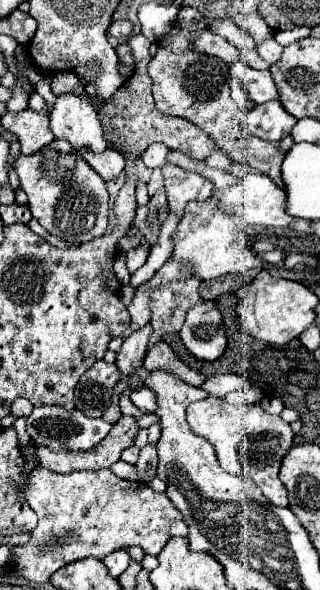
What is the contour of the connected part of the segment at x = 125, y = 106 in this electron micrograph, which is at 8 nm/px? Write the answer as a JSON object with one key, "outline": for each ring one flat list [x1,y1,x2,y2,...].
{"outline":[[133,34,131,40,127,40,127,46,131,48,131,54,135,60,135,70,133,70,131,78,123,82,121,90,117,90,117,94,113,94,113,98,109,98,109,102,105,102,103,98,97,98,97,100,101,100,101,114,111,120,113,134,123,144,125,152,133,154,135,158,141,158,141,154,147,150,149,144,163,142,171,150,189,154,193,160,205,160,213,152,213,146,215,146,213,140,201,128,197,128,195,124,189,124,189,120,165,116,155,108,153,94,151,94,151,78,147,72,147,64,151,60,151,54,149,54,151,42,143,34]]}

